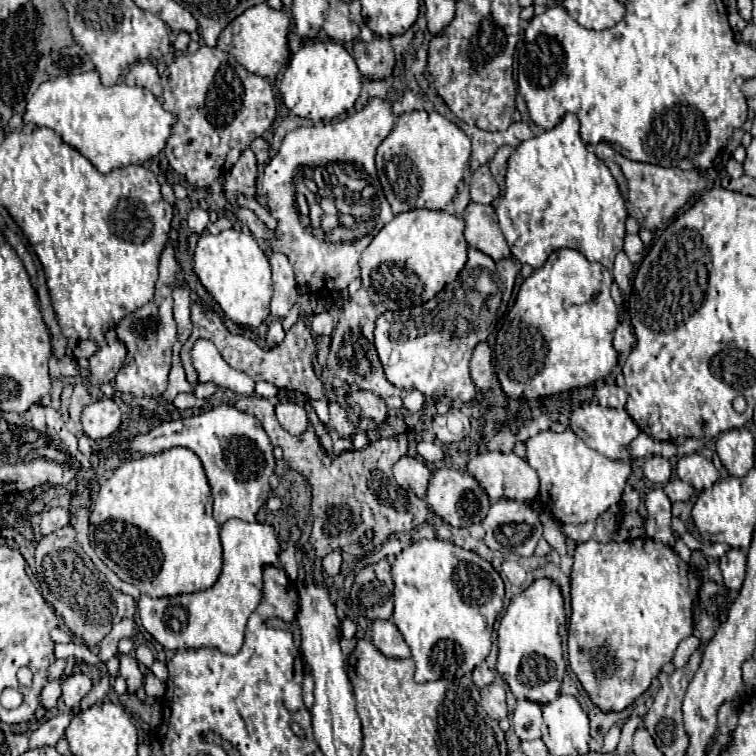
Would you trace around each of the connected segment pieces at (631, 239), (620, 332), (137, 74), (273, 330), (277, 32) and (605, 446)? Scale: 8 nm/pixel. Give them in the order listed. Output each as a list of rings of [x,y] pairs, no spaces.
[[[631,234],[625,236],[625,254],[627,254],[627,258],[629,258],[633,264],[639,264],[639,262],[643,260],[643,256],[645,256],[645,246],[643,246],[643,242],[641,242],[639,236],[631,236]]]
[[[621,322],[615,330],[615,336],[613,336],[613,348],[617,352],[629,352],[635,344],[635,334],[631,330],[631,326],[627,322]]]
[[[137,62],[137,64],[133,64],[129,68],[127,76],[125,76],[125,84],[147,88],[149,92],[153,92],[155,98],[161,98],[161,92],[163,92],[157,68],[151,62]]]
[[[275,320],[275,322],[271,322],[269,324],[269,332],[267,332],[267,338],[265,338],[265,342],[267,342],[267,346],[277,346],[277,344],[281,344],[281,340],[285,338],[285,332],[283,332],[283,326],[281,326],[281,320]]]
[[[257,4],[249,10],[245,10],[245,14],[237,16],[233,22],[229,22],[229,26],[223,28],[217,48],[229,52],[251,74],[257,74],[263,78],[277,76],[277,72],[281,70],[281,64],[289,52],[289,48],[287,48],[289,24],[291,24],[289,16],[283,10],[273,10],[267,4]]]
[[[587,402],[587,404],[575,406],[571,410],[571,428],[579,438],[583,438],[583,442],[587,446],[591,446],[599,454],[607,456],[609,460],[627,460],[629,458],[629,446],[627,444],[633,442],[641,432],[637,428],[637,424],[633,422],[633,418],[629,418],[629,414],[625,410],[601,408],[595,402]]]

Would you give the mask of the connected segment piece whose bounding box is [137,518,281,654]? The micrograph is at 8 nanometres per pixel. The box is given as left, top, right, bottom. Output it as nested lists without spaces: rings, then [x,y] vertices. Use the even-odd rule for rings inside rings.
[[[231,518],[221,526],[221,544],[223,572],[211,588],[171,598],[139,596],[137,612],[141,624],[163,648],[181,650],[213,646],[225,654],[237,654],[241,648],[247,620],[263,598],[263,570],[277,562],[281,544],[273,526],[239,518]]]

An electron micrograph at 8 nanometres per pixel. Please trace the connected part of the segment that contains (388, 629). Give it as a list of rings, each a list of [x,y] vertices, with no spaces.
[[[375,620],[371,626],[371,636],[373,636],[373,644],[377,646],[377,650],[381,654],[385,654],[387,658],[409,658],[409,646],[405,644],[401,632],[397,630],[397,626],[391,620]]]

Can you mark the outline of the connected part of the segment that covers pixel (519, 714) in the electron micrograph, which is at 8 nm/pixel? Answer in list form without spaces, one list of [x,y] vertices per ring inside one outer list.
[[[521,700],[513,714],[513,730],[519,736],[519,740],[535,740],[541,738],[541,706],[537,702]]]

